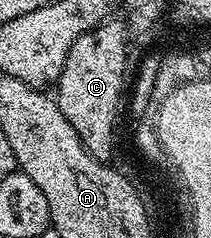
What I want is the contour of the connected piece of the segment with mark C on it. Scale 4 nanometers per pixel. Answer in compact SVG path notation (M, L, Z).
M114 19L103 20L98 27L80 34L80 38L72 42L56 85L56 99L64 118L72 122L72 130L76 130L83 146L103 162L109 161L114 152L114 127L118 124L118 107L128 81L128 75L123 71L123 21Z

